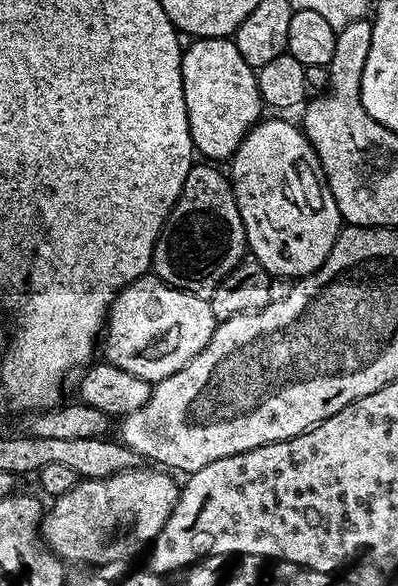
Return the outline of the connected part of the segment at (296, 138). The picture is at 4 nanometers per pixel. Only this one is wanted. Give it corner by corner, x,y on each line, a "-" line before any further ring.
271,116
266,120
260,120
255,123
255,126
251,131
243,137
243,142
235,149
235,153
231,155
229,159
229,177
231,180
231,187
233,188
233,196
237,200
237,208
241,212
241,220
245,224
245,232
247,233
247,244
250,253
257,259
257,261
267,269
268,274
277,278
290,278
292,280
298,280
305,278
309,274
313,274
317,268
321,268
321,264
329,256
329,252
333,248
333,244
337,240
339,231
341,229
341,219
339,216
339,209
337,204
333,200
331,190
327,187
327,183
323,177
323,170
319,167
319,157
315,154
313,144
309,144
306,134
298,125
295,126
291,122
286,122
286,117
283,116

